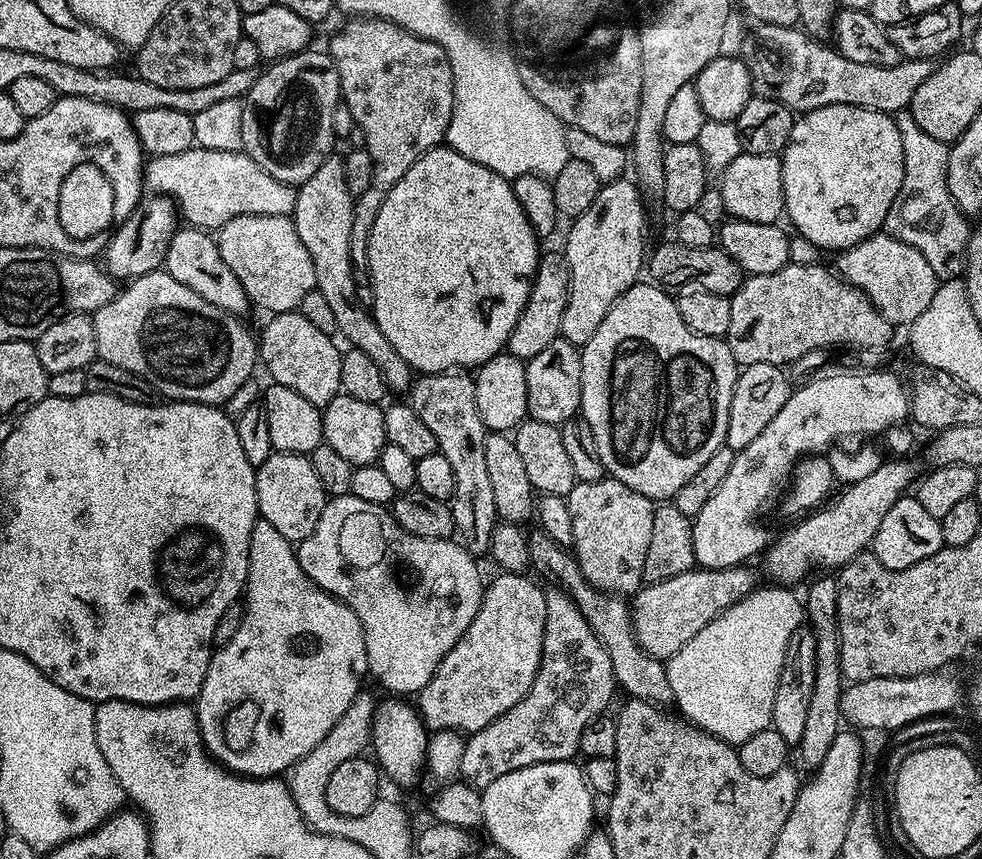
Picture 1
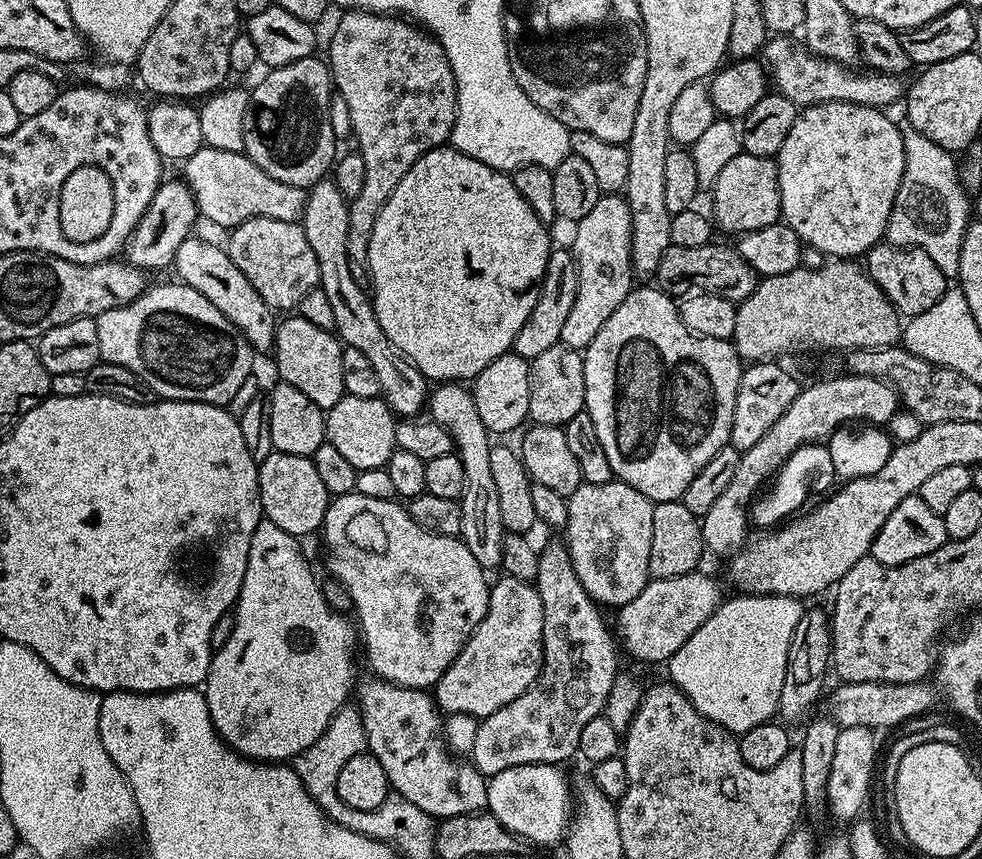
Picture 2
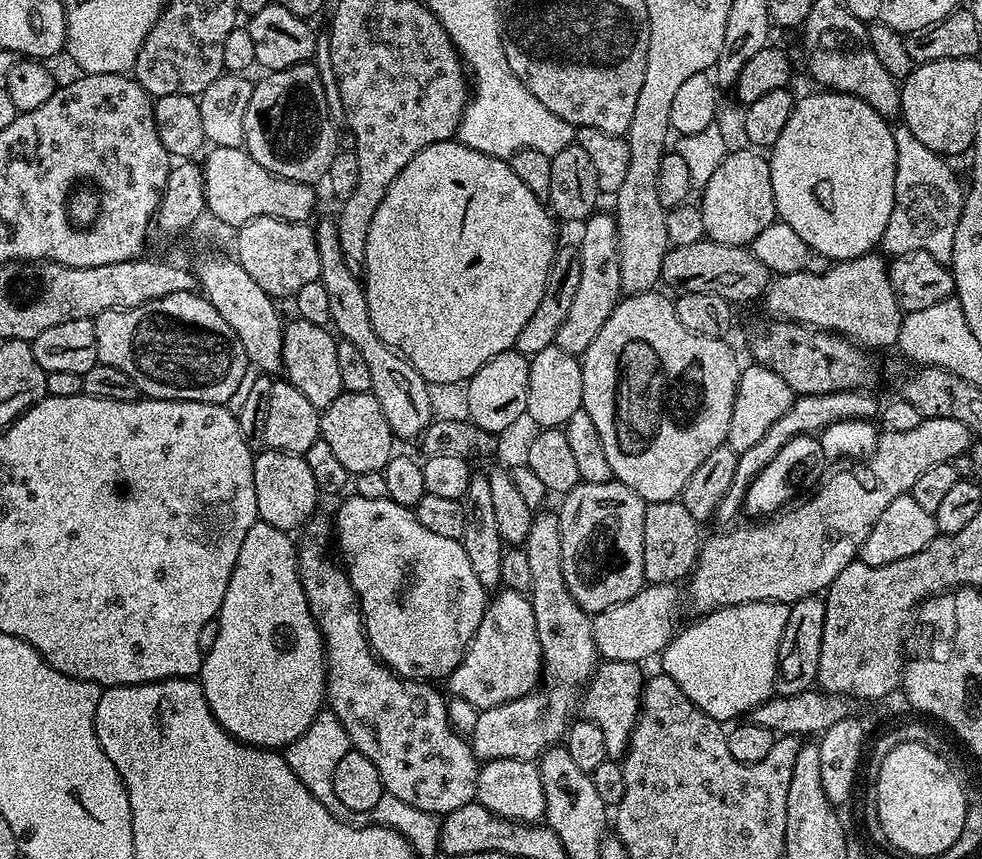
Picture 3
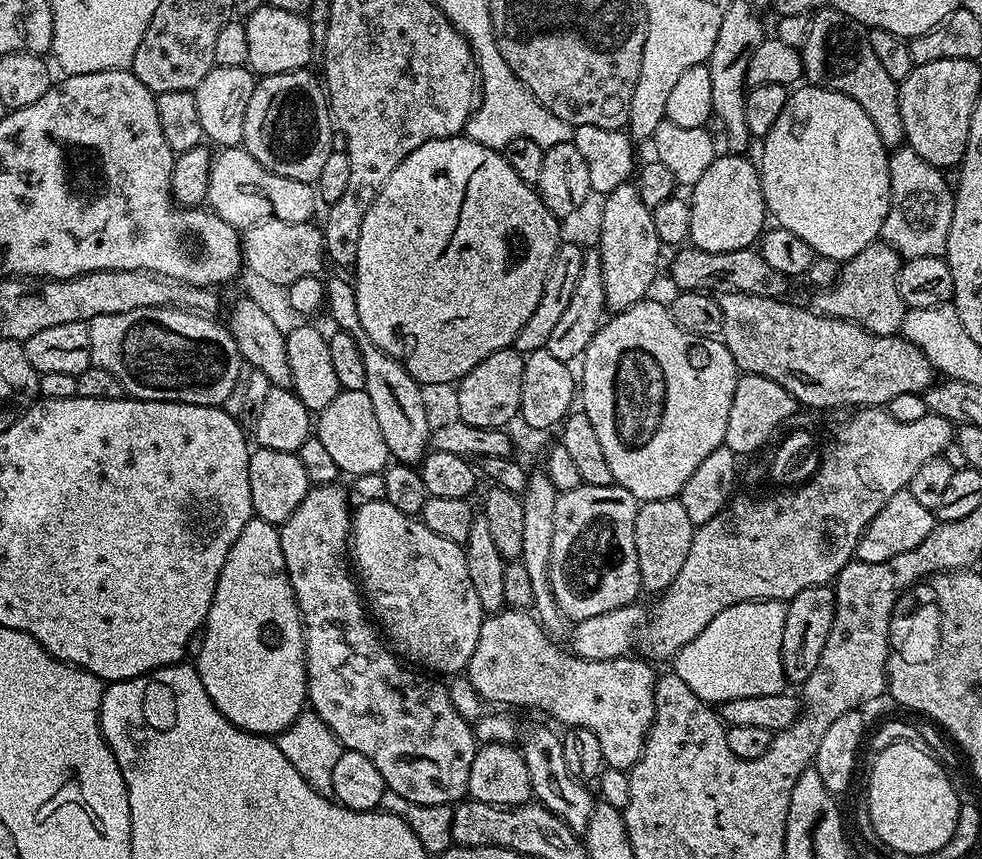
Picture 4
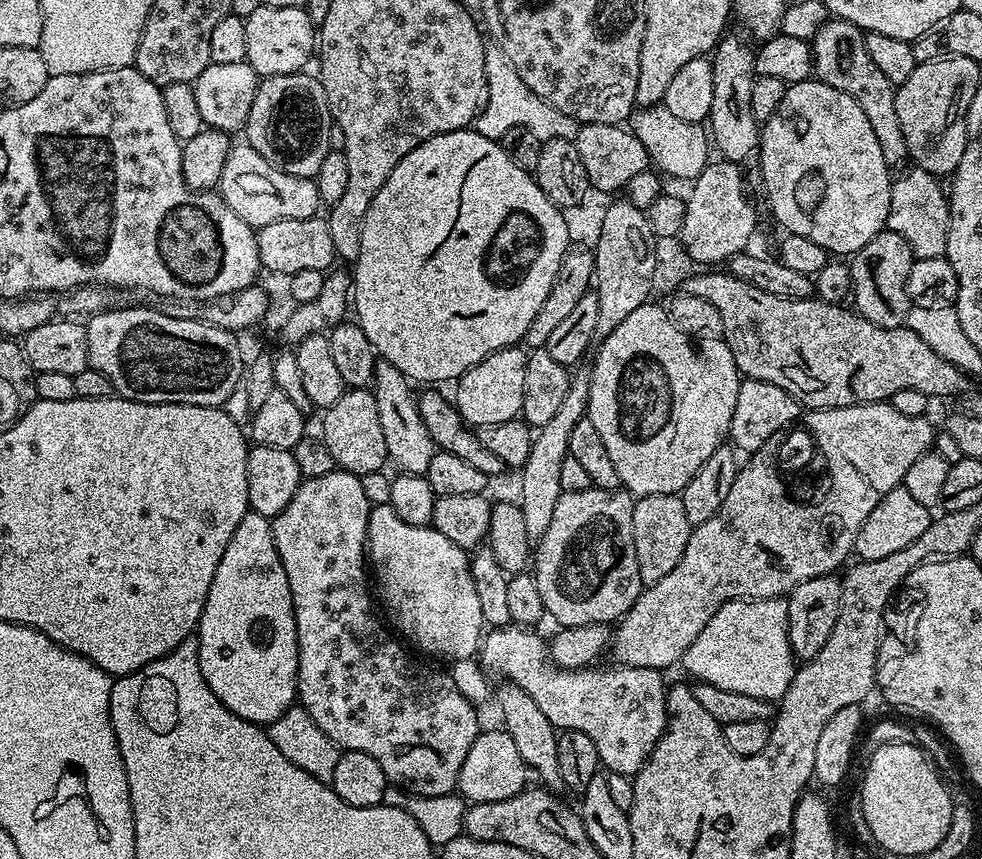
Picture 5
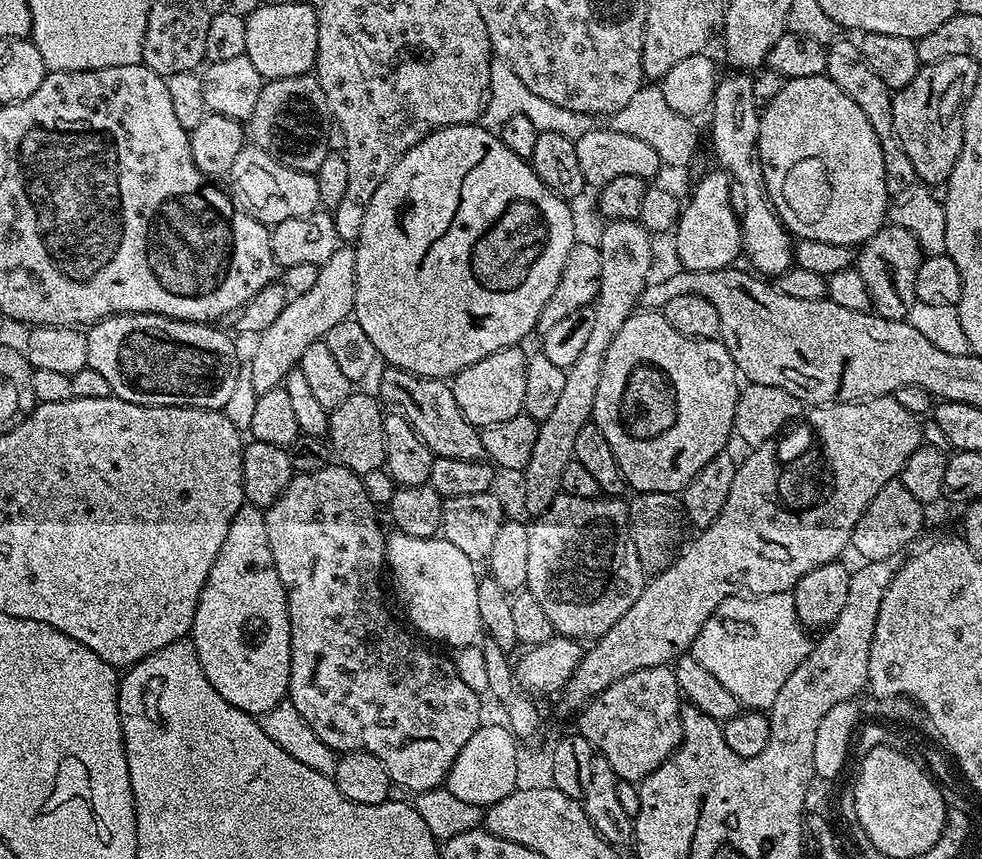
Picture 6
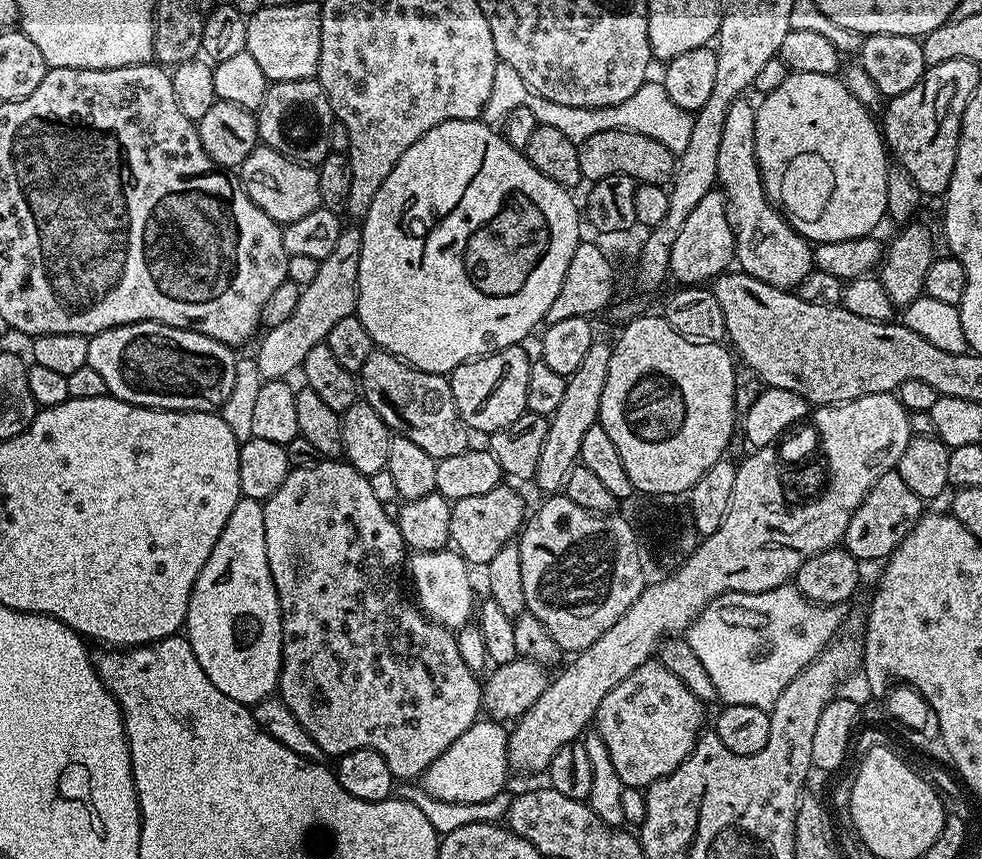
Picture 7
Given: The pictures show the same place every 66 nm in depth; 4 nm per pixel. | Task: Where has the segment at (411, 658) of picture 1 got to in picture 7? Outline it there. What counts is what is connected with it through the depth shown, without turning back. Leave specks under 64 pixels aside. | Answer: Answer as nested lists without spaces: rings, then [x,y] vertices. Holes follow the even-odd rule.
[[[455,550],[442,552],[412,552],[406,560],[406,572],[412,575],[412,588],[416,591],[415,603],[428,619],[443,628],[459,630],[473,619],[472,576],[467,560]]]

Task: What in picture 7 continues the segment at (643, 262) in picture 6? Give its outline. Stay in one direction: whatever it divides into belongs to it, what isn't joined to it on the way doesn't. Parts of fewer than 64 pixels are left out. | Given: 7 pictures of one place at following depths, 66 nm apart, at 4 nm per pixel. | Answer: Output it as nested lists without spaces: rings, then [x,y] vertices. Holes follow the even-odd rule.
[[[600,338],[593,339],[590,350],[586,350],[578,370],[574,370],[574,374],[566,378],[566,390],[562,393],[562,402],[548,421],[546,438],[538,457],[534,477],[534,484],[537,484],[544,494],[556,494],[563,489],[564,479],[580,459],[582,437],[585,436],[586,430],[590,430],[590,426],[599,421],[602,390],[606,390],[606,373],[610,371],[611,357],[612,344]]]

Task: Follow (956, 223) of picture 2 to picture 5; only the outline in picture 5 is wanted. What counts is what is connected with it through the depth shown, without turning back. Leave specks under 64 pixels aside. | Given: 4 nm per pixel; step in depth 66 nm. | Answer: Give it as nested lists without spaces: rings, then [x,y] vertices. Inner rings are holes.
[[[918,167],[907,169],[900,175],[892,183],[885,227],[906,238],[917,259],[944,256],[949,232],[949,204],[945,189],[942,190],[937,177]]]

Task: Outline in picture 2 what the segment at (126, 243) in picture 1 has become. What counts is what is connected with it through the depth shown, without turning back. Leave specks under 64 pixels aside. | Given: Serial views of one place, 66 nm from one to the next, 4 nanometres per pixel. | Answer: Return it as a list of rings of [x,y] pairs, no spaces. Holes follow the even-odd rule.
[[[165,179],[161,183],[160,189],[154,194],[150,206],[146,206],[138,226],[128,237],[126,245],[127,263],[145,270],[151,270],[151,268],[171,269],[176,263],[178,246],[187,236],[193,235],[195,228],[192,227],[195,226],[196,220],[198,221],[198,209],[192,189],[183,179]]]

